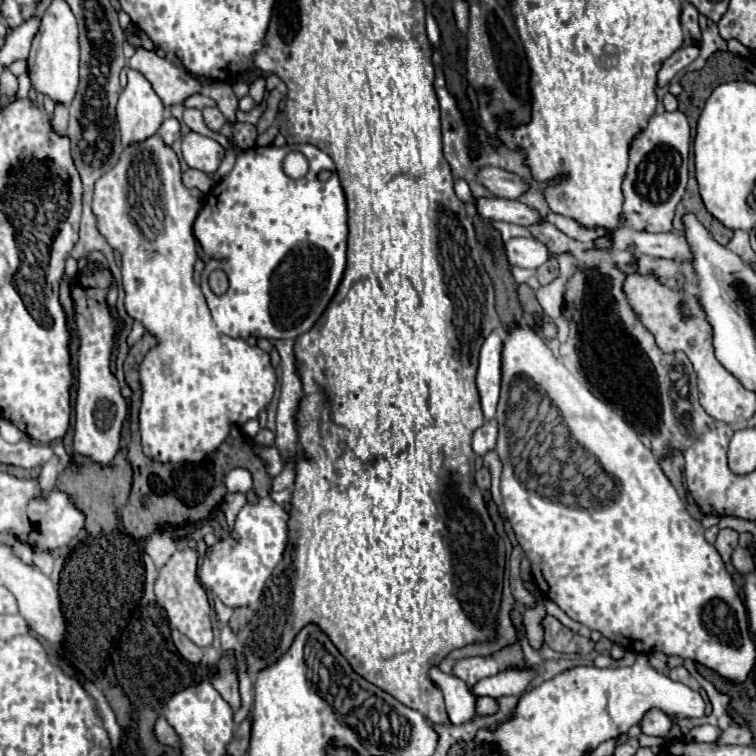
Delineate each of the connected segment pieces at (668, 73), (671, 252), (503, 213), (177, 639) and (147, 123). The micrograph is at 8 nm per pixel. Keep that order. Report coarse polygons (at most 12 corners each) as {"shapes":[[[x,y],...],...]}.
{"shapes":[[[697,47],[675,51],[659,71],[659,87],[699,55]],[[629,227],[613,233],[615,249],[691,263],[685,235],[645,233]],[[477,197],[485,219],[531,225],[537,211],[511,199]],[[173,629],[173,643],[183,659],[197,665],[203,651]],[[141,73],[117,101],[125,147],[159,131],[165,107]]]}

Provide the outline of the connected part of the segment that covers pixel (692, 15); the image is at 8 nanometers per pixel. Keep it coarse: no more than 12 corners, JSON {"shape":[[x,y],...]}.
{"shape":[[683,3],[681,23],[693,39],[701,39],[699,11]]}

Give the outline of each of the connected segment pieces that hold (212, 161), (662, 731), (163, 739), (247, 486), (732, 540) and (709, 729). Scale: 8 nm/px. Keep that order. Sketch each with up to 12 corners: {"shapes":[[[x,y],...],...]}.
{"shapes":[[[187,133],[181,143],[191,169],[213,175],[225,149],[211,137]],[[651,709],[641,719],[645,735],[665,737],[671,719],[663,711]],[[165,717],[155,723],[155,737],[163,745],[177,747],[179,739]],[[235,467],[227,473],[227,493],[247,493],[253,477]],[[721,529],[717,535],[715,549],[727,565],[731,553],[737,547],[733,529]],[[697,725],[685,735],[687,741],[713,743],[719,729]]]}

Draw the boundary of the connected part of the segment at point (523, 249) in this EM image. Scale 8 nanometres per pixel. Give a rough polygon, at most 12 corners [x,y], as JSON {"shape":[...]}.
{"shape":[[533,237],[503,243],[509,265],[537,269],[549,251]]}

